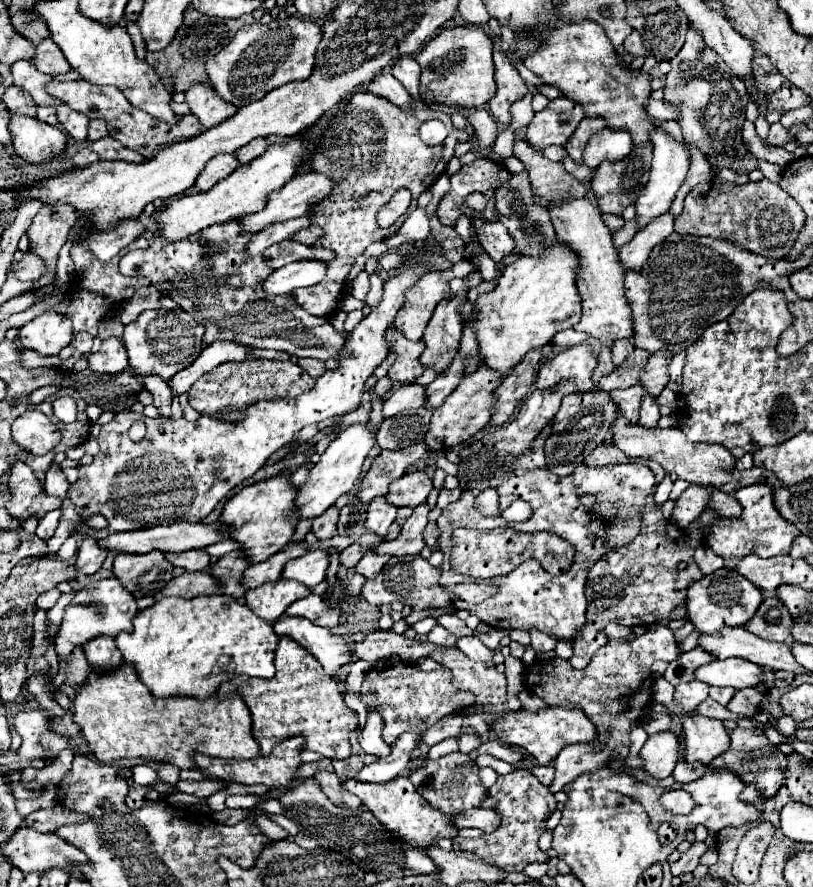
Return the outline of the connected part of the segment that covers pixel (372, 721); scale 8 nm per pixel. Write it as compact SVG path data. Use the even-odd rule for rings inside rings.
M371 709L367 715L367 723L359 735L359 745L365 753L375 757L385 757L391 749L382 738L383 719L377 709Z

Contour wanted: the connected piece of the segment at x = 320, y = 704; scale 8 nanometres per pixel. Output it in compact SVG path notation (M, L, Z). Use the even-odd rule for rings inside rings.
M281 637L275 651L277 673L273 679L249 679L245 675L225 681L219 695L239 695L251 711L253 737L261 747L261 755L269 755L273 745L285 737L303 735L304 749L321 753L327 759L347 759L351 755L349 733L357 727L357 713L343 701L339 683L325 677L319 661L291 637Z

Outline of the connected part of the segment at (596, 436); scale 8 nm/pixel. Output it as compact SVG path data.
M607 391L565 395L561 409L553 419L553 433L545 441L547 467L559 475L571 473L579 463L583 463L585 455L589 455L601 441L605 441L607 431L615 419L617 419L617 405L613 403Z

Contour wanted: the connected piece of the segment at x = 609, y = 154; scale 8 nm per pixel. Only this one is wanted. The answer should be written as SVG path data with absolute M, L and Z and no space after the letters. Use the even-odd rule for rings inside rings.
M605 127L595 133L585 149L583 163L587 167L599 167L601 161L617 161L625 157L633 147L633 139L627 131Z

